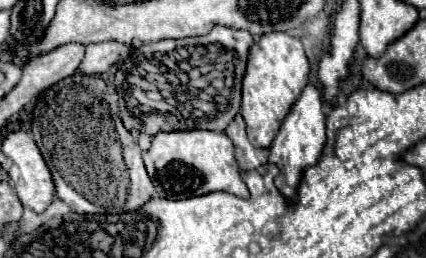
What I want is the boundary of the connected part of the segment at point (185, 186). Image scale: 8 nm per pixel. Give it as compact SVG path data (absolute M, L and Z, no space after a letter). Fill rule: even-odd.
M201 129L159 133L151 143L151 149L143 155L143 159L145 169L155 185L157 197L189 199L215 191L227 191L237 197L249 197L249 189L241 179L241 169L235 159L233 143L225 133Z

